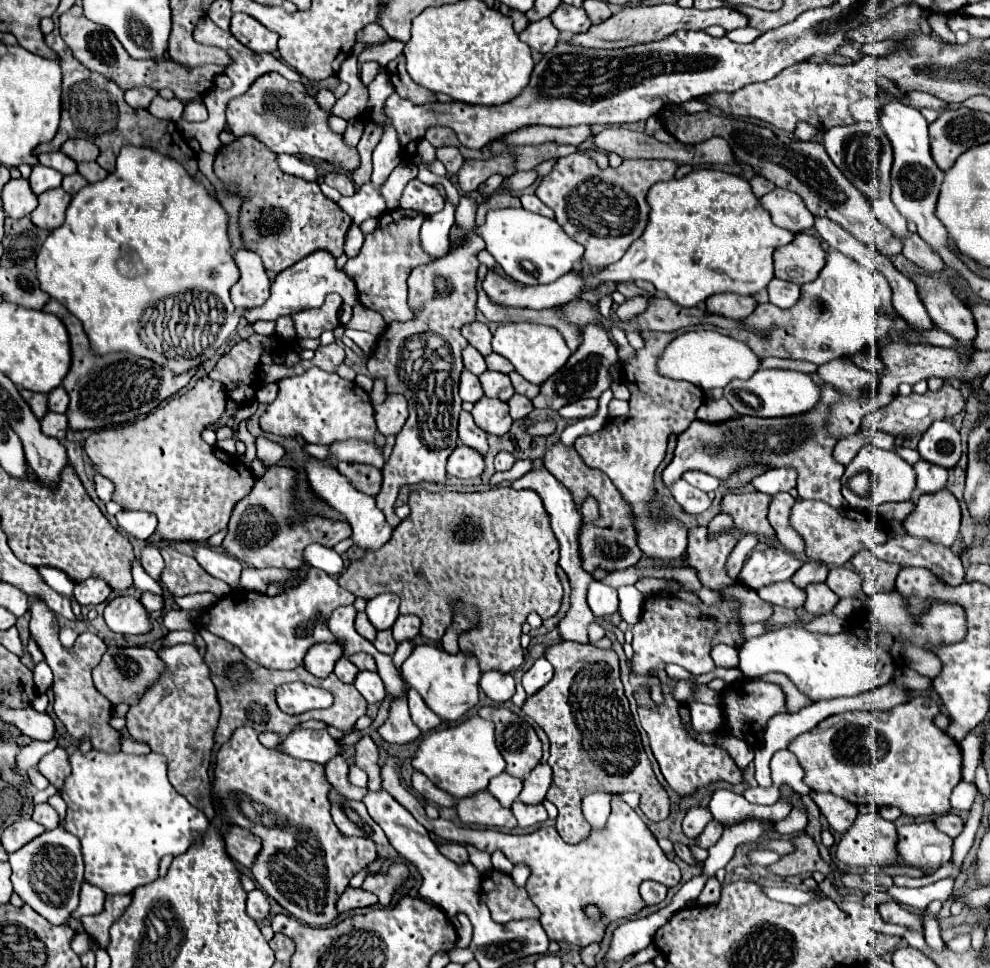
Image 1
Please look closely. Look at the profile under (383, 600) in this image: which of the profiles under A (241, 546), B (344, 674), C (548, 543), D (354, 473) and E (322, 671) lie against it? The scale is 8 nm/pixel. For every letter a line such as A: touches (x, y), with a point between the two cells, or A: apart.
A: apart
B: apart
C: touches (391, 593)
D: apart
E: apart

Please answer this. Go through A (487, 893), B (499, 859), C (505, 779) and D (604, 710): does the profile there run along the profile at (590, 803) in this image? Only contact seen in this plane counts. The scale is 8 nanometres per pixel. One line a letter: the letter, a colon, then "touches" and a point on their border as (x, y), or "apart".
A: apart
B: apart
C: apart
D: touches (581, 805)

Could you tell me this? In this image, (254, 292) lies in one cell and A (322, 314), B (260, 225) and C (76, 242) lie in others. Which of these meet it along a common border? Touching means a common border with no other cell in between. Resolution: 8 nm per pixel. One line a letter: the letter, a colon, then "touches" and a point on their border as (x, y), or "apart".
A: apart
B: touches (259, 257)
C: touches (234, 283)

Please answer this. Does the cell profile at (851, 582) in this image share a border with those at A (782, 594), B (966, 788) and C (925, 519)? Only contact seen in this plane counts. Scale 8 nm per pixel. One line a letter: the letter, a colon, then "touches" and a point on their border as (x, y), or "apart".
A: apart
B: apart
C: apart

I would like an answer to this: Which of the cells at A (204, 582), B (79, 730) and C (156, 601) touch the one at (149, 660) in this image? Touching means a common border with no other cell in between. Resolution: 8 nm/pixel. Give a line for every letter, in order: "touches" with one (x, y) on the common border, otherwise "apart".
A: apart
B: touches (93, 682)
C: apart

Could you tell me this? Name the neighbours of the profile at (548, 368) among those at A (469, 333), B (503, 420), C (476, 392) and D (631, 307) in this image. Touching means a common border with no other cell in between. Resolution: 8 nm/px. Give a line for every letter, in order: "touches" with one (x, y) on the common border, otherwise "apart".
A: touches (491, 344)
B: apart
C: apart
D: apart

